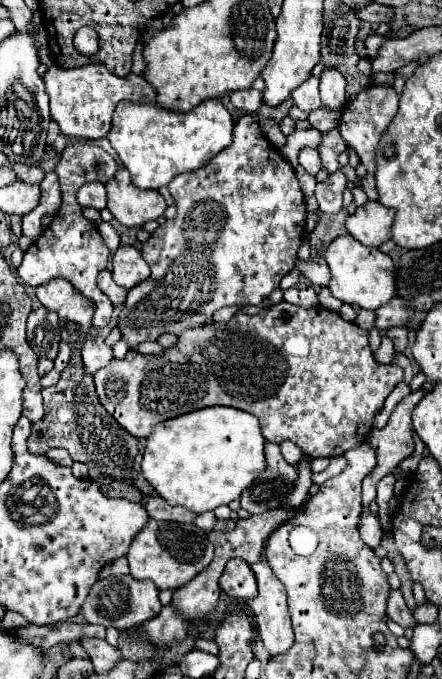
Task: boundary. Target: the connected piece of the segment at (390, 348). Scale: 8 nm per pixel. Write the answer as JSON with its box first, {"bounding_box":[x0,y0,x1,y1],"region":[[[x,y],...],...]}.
{"bounding_box":[374,338,396,364],"region":[[[382,338],[382,342],[380,342],[380,348],[374,352],[374,356],[376,356],[378,364],[392,364],[392,362],[394,362],[394,356],[396,356],[392,340],[386,340],[386,338]]]}

